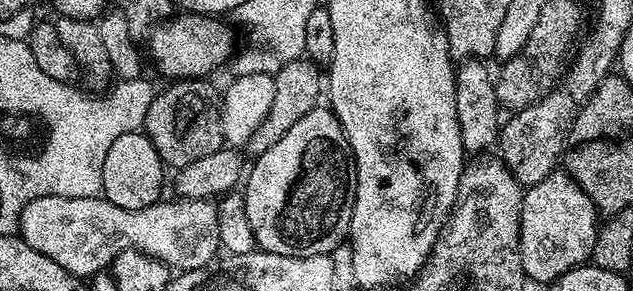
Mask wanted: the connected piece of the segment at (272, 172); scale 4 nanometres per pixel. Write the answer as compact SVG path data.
M317 105L297 121L282 141L270 145L266 153L255 156L242 187L246 217L254 229L256 246L261 251L282 253L286 257L332 255L340 242L349 238L352 230L352 210L356 200L356 162L350 141L332 111L331 106Z

